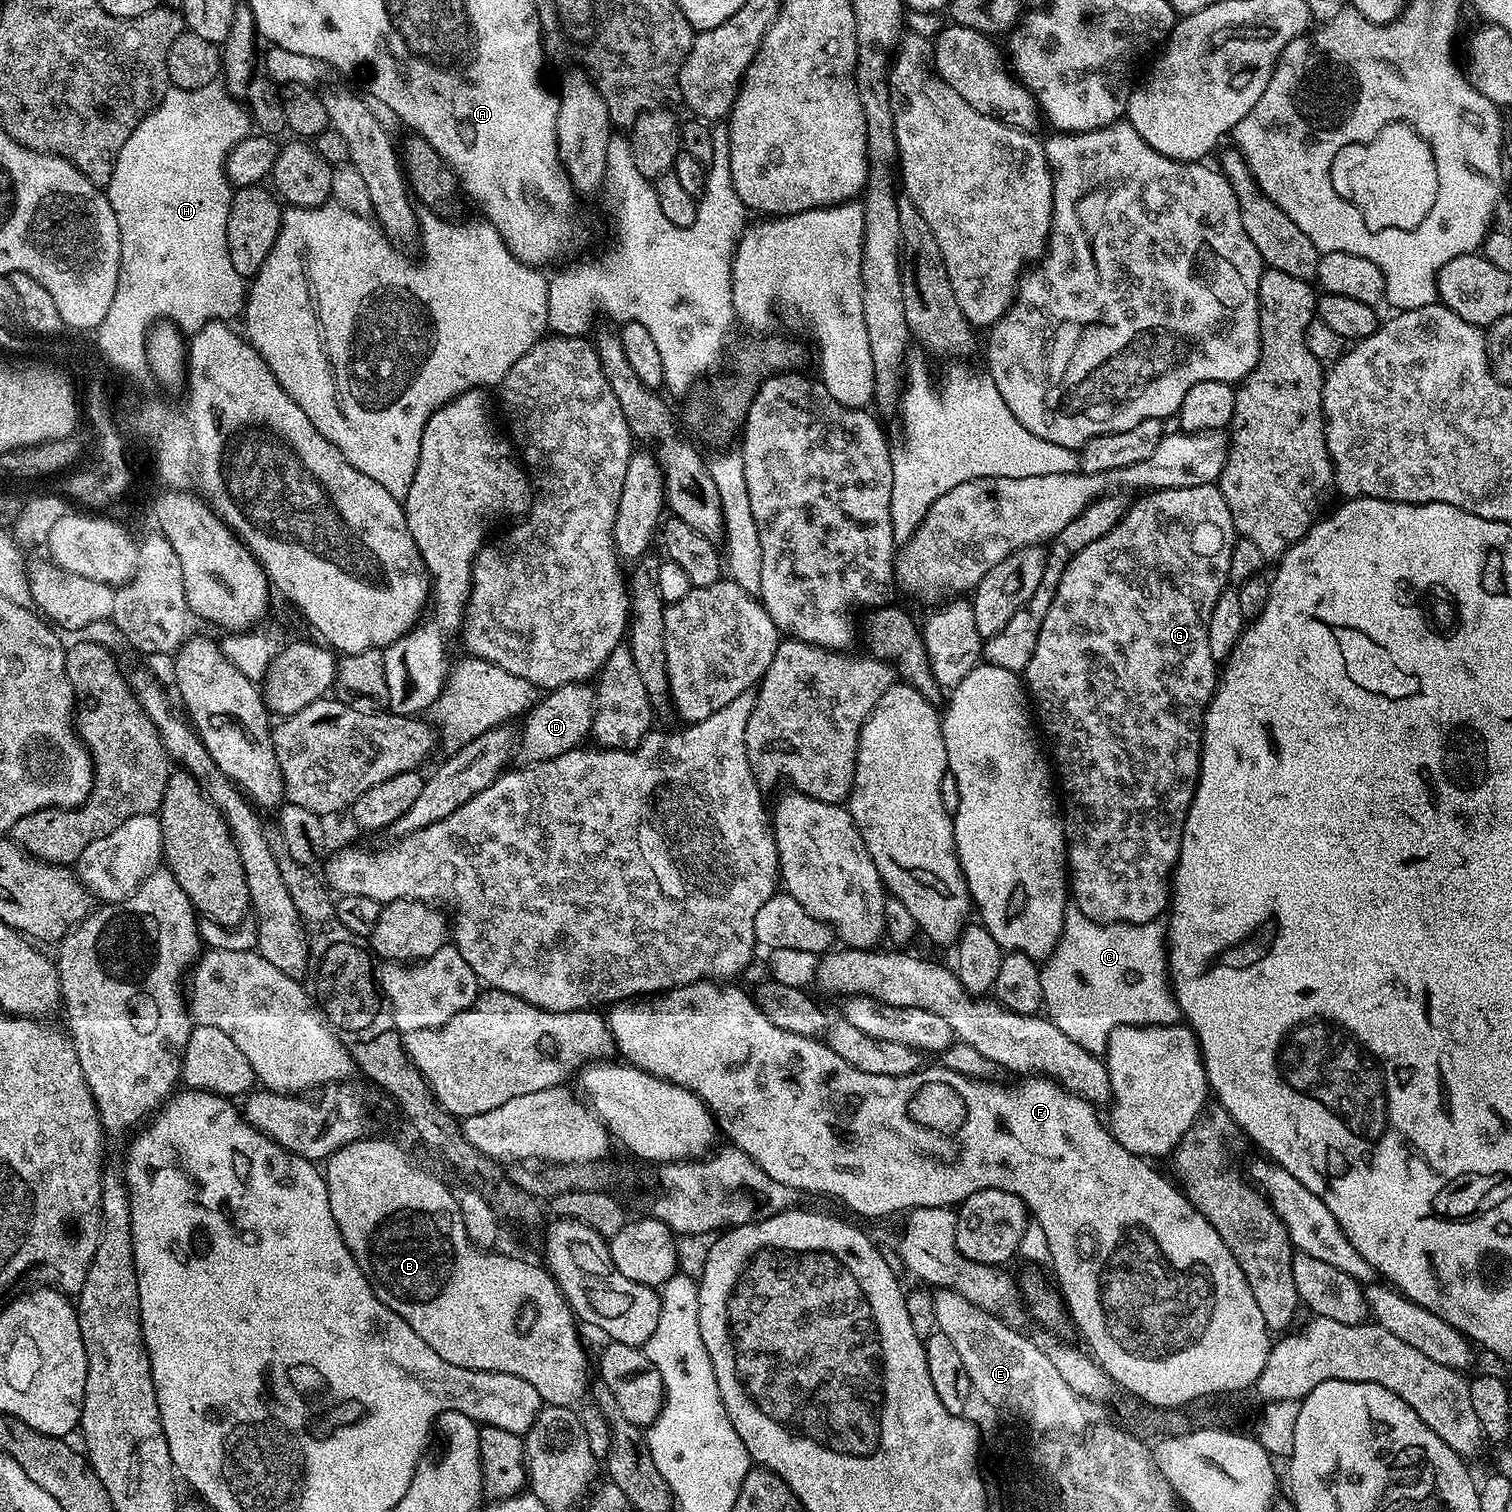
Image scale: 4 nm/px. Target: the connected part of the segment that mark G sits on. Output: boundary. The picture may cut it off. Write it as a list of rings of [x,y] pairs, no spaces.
[[[1216,484],[1186,486],[1185,488],[1162,488],[1149,491],[1147,494],[1141,495],[1139,499],[1141,500],[1137,504],[1133,503],[1129,507],[1128,513],[1118,522],[1118,526],[1114,526],[1114,530],[1110,530],[1110,534],[1098,538],[1098,542],[1090,542],[1090,546],[1086,546],[1086,550],[1082,550],[1068,563],[1066,570],[1062,574],[1062,582],[1058,582],[1058,590],[1054,594],[1054,602],[1050,602],[1050,610],[1046,613],[1046,619],[1042,622],[1042,630],[1038,630],[1038,646],[1034,646],[1034,658],[1030,658],[1027,668],[1022,673],[1023,679],[1026,681],[1027,691],[1030,693],[1031,703],[1034,705],[1035,715],[1038,717],[1039,727],[1042,729],[1043,735],[1045,732],[1053,740],[1053,753],[1051,752],[1051,755],[1054,757],[1054,760],[1054,755],[1056,755],[1057,760],[1057,764],[1055,760],[1054,768],[1058,773],[1058,788],[1062,793],[1062,815],[1068,842],[1067,869],[1070,873],[1070,896],[1074,901],[1075,907],[1079,908],[1082,914],[1086,914],[1086,918],[1090,918],[1099,924],[1145,924],[1151,920],[1160,920],[1169,907],[1169,880],[1180,857],[1180,843],[1184,833],[1184,823],[1188,817],[1188,811],[1196,793],[1196,783],[1200,777],[1200,750],[1202,747],[1204,712],[1208,709],[1208,703],[1212,700],[1212,695],[1216,693],[1216,685],[1218,683],[1218,663],[1210,656],[1207,623],[1210,622],[1211,611],[1214,610],[1215,602],[1218,601],[1219,595],[1222,594],[1225,588],[1229,587],[1230,550],[1235,546],[1238,539],[1236,527],[1230,518],[1230,506],[1226,506],[1226,498],[1222,498],[1222,494]]]

